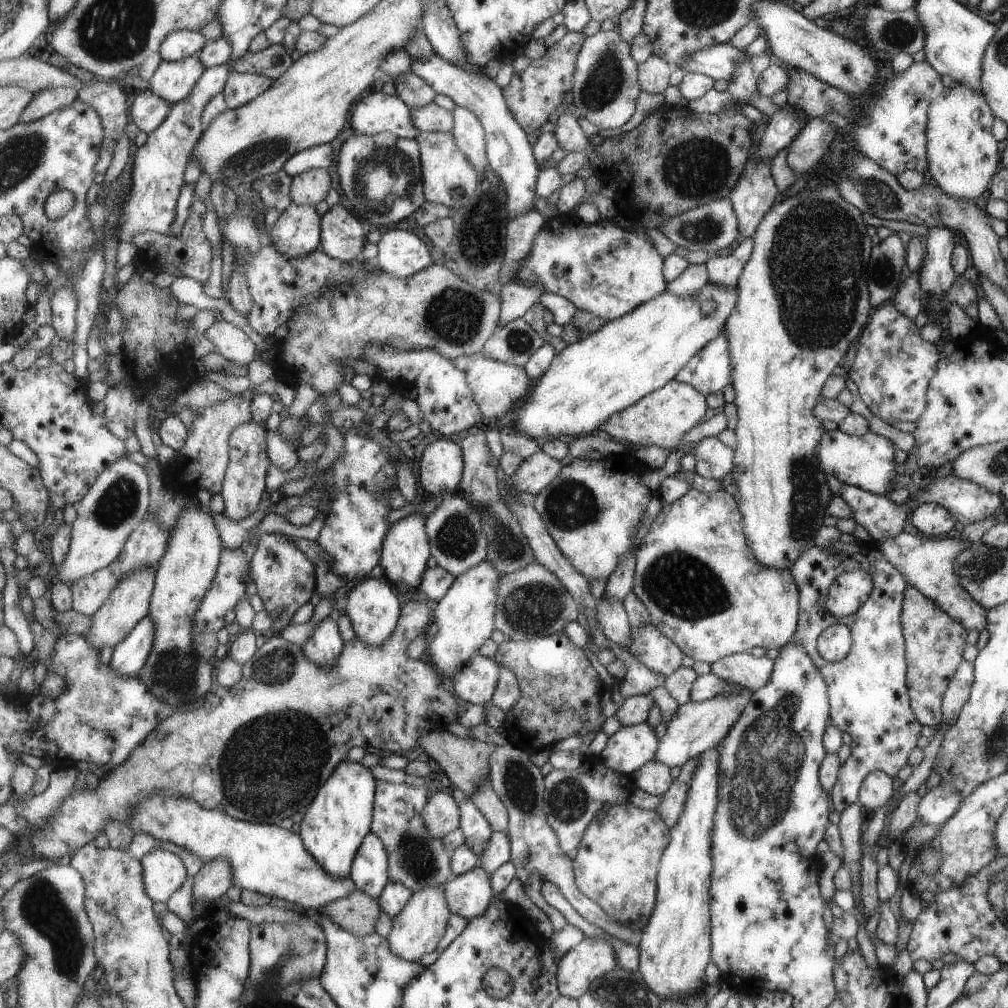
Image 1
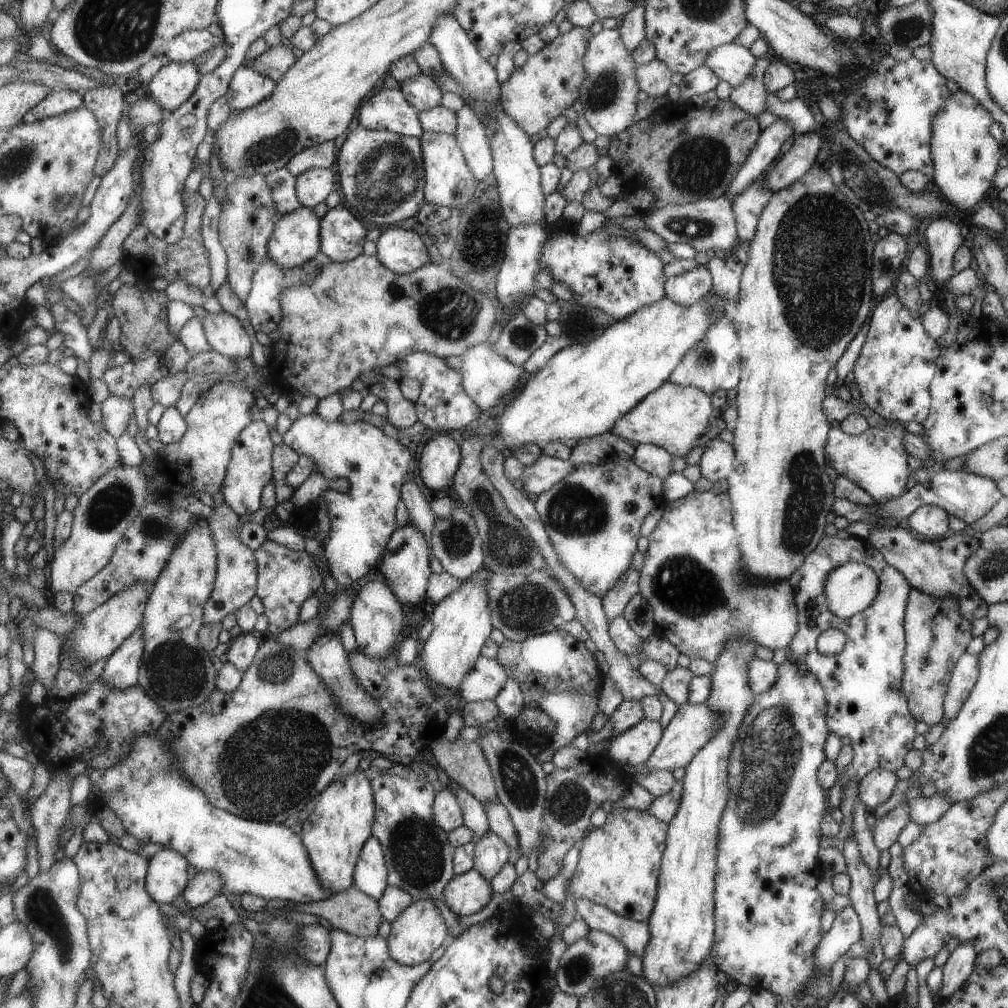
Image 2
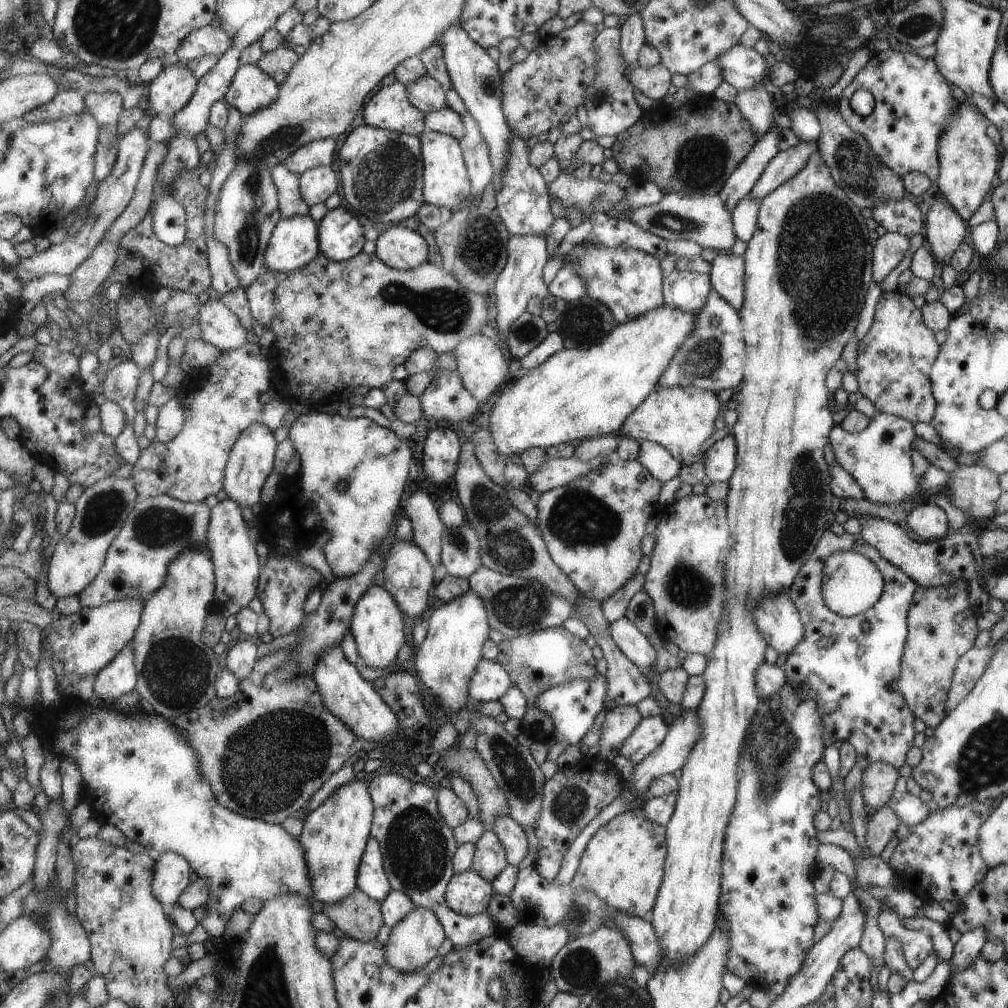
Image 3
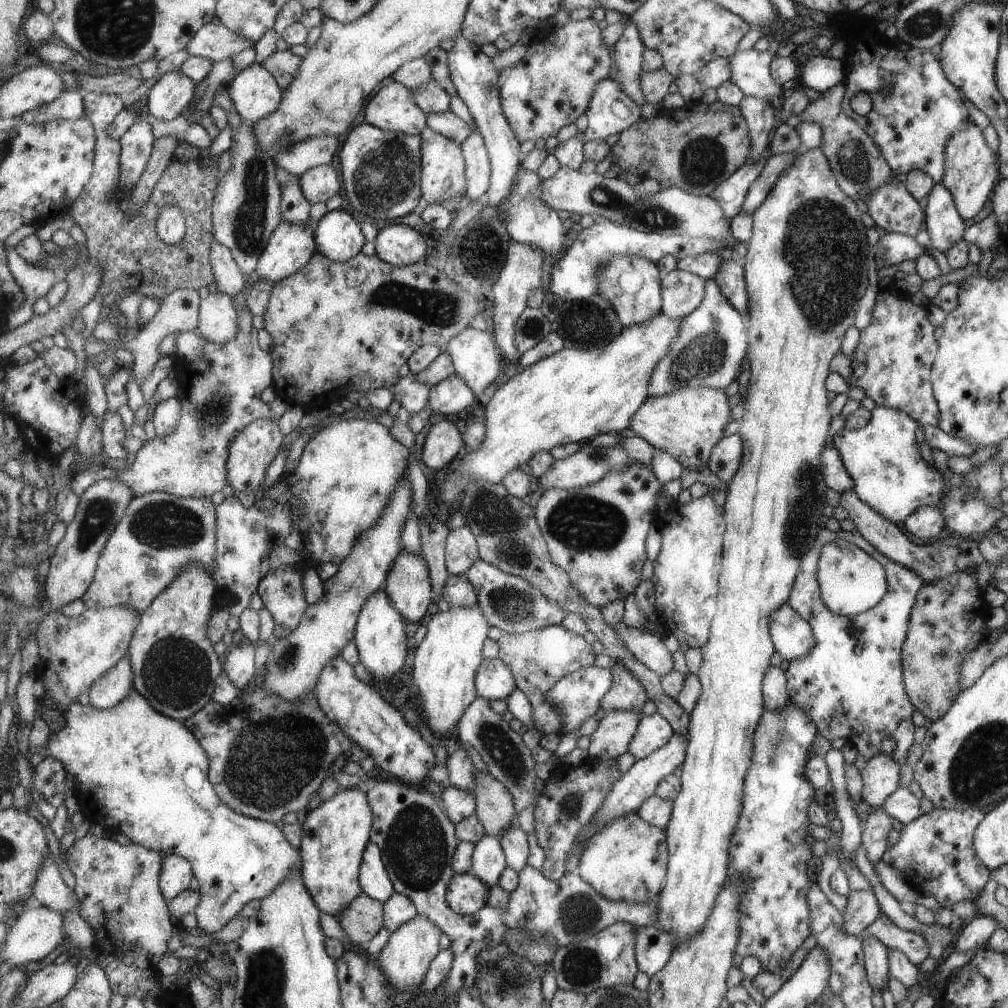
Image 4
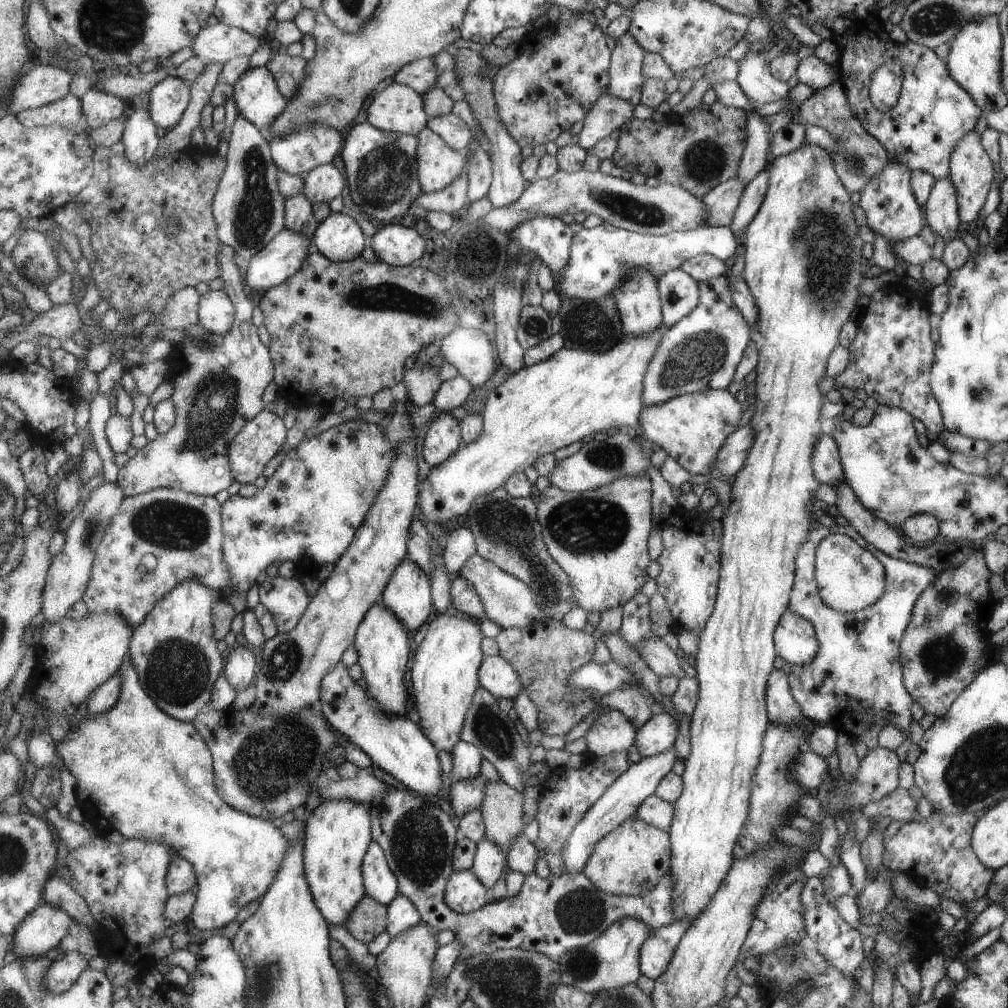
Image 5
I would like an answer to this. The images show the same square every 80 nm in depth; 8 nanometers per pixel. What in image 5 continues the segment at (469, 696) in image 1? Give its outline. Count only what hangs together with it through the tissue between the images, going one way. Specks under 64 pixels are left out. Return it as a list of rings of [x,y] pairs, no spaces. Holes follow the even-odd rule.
[[[500,654],[485,657],[480,668],[480,686],[498,699],[514,699],[524,688],[516,668]]]

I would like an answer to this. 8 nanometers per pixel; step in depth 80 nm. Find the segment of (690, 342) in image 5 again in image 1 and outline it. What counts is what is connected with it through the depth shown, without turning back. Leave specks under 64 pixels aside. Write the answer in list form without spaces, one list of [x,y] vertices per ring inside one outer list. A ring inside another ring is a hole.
[[[722,331],[689,358],[688,365],[680,370],[675,379],[689,384],[705,397],[722,391],[732,382],[731,351],[728,346],[727,335]]]

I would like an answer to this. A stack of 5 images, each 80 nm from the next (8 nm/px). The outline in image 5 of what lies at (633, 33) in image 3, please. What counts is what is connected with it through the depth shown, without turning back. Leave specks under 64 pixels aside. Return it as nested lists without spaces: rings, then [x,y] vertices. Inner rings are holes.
[[[630,30],[621,35],[612,48],[609,91],[635,106],[642,104],[642,88],[646,79],[642,68],[646,56],[646,50]]]

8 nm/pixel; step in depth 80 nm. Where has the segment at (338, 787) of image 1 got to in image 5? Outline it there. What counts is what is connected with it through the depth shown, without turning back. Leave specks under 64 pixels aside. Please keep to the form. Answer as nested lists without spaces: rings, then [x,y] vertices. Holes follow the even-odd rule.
[[[351,799],[324,800],[305,825],[305,870],[313,896],[329,923],[343,925],[366,895],[362,866],[373,842],[369,806]]]

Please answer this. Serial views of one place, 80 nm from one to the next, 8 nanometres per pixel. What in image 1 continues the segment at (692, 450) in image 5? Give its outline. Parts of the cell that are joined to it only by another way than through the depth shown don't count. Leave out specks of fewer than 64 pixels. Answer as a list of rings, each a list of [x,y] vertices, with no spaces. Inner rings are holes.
[[[673,379],[662,389],[644,396],[628,409],[613,414],[608,421],[600,426],[599,432],[613,439],[626,442],[634,448],[659,445],[664,449],[674,450],[683,440],[685,434],[690,431],[689,428],[699,424],[705,410],[707,410],[705,396],[689,384]]]

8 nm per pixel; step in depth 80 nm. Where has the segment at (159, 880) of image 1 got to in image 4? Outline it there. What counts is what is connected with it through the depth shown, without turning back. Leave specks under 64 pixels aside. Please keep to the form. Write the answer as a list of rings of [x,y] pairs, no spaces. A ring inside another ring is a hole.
[[[166,855],[160,876],[160,885],[170,903],[178,894],[189,889],[196,874],[192,862],[181,855]]]

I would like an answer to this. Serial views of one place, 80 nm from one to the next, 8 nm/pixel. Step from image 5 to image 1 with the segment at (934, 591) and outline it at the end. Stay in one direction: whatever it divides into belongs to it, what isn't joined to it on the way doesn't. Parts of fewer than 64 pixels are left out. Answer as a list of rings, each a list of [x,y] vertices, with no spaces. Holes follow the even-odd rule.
[[[908,582],[904,590],[900,625],[904,627],[908,697],[912,710],[922,725],[927,724],[936,728],[942,722],[943,693],[963,659],[963,648],[966,646],[968,631],[960,622],[946,615],[932,599],[922,595],[916,587],[909,586]]]

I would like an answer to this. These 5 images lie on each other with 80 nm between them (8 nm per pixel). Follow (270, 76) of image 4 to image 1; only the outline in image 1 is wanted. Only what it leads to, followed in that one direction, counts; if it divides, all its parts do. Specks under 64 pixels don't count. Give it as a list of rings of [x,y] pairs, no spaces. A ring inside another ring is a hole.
[[[231,72],[223,89],[228,108],[234,109],[238,106],[247,105],[260,94],[268,91],[273,81],[271,77],[259,73]]]

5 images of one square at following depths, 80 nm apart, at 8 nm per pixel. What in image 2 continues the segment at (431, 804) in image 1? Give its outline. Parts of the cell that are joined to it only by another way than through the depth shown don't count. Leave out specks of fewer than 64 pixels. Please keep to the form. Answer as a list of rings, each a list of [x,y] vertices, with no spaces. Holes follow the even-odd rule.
[[[453,786],[436,793],[432,809],[435,822],[448,833],[459,828],[465,822],[464,812]]]

